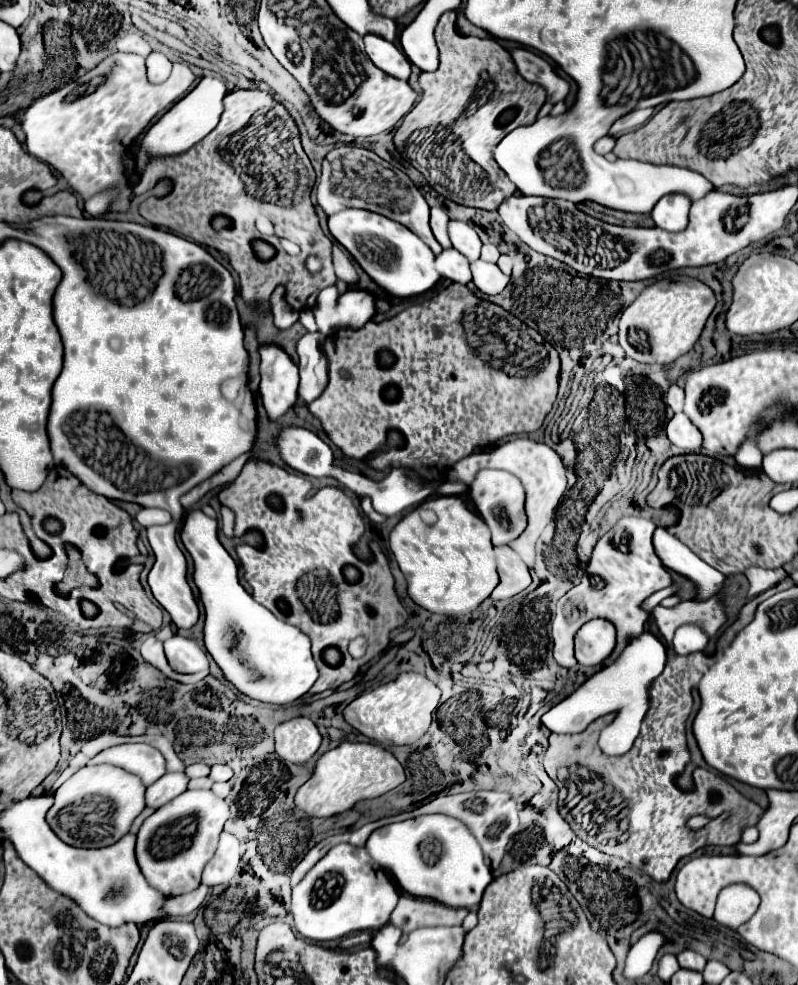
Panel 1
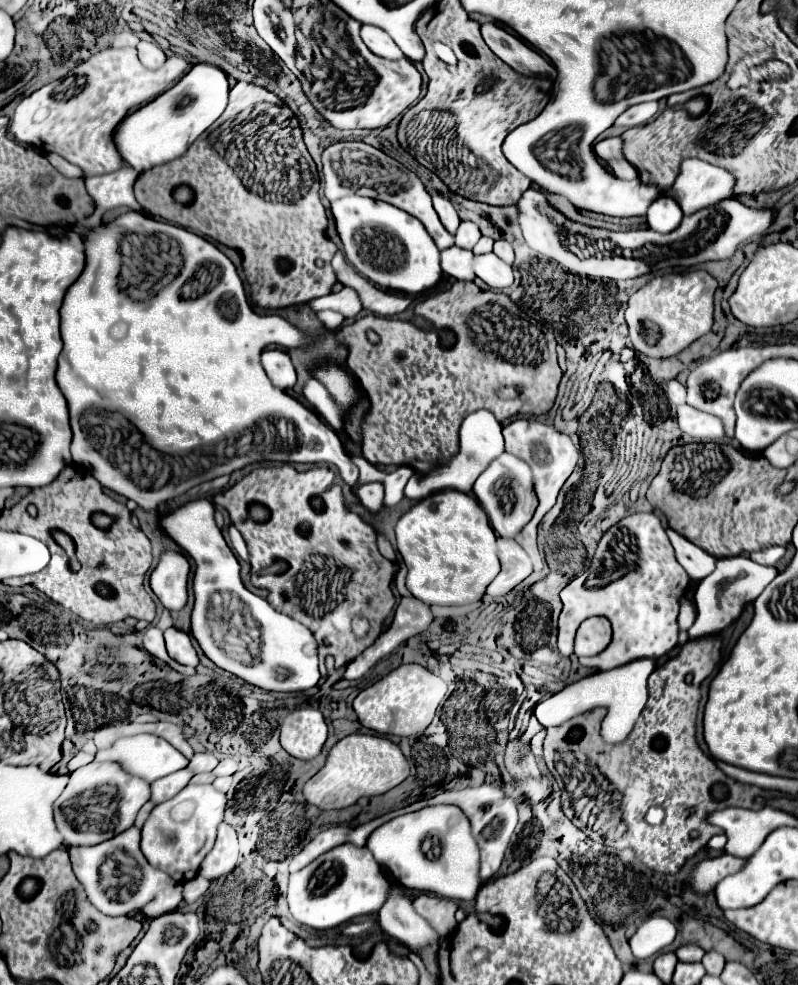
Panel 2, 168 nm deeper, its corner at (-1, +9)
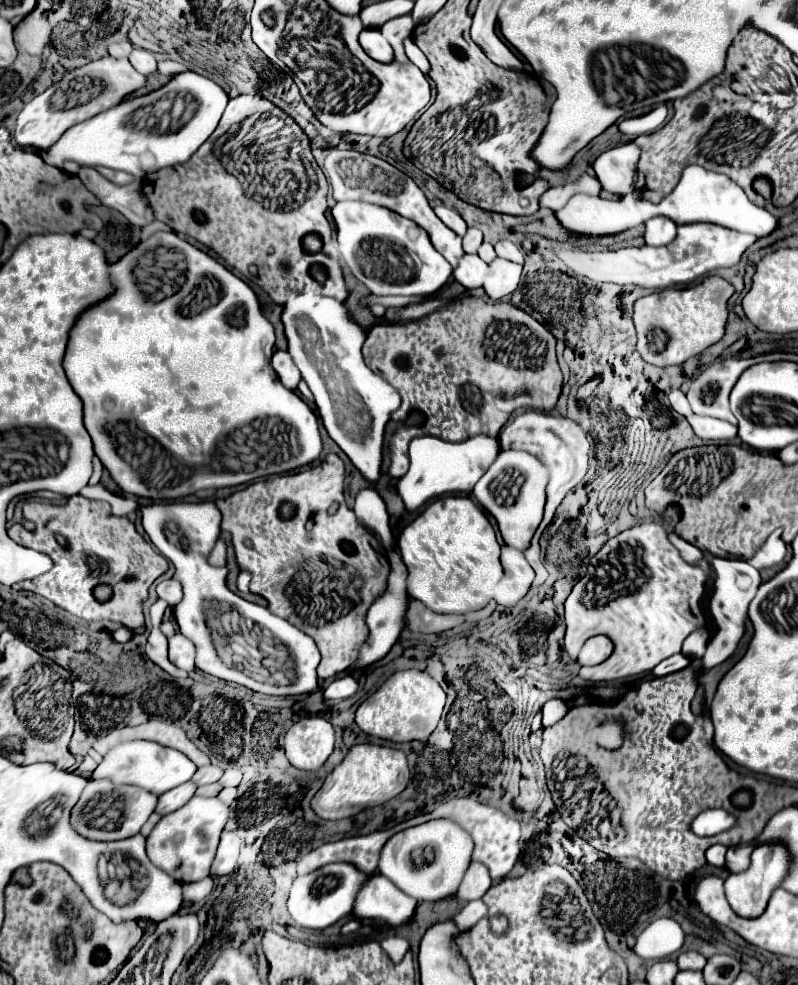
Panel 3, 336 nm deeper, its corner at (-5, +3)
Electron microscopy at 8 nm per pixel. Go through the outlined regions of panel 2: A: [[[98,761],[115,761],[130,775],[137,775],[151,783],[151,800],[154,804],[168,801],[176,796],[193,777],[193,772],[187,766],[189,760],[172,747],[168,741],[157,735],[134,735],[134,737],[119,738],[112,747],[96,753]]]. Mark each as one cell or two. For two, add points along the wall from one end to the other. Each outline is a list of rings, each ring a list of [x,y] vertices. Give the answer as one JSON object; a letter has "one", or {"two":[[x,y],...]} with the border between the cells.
{"A":{"two":[[186,766],[169,772],[151,783]]}}

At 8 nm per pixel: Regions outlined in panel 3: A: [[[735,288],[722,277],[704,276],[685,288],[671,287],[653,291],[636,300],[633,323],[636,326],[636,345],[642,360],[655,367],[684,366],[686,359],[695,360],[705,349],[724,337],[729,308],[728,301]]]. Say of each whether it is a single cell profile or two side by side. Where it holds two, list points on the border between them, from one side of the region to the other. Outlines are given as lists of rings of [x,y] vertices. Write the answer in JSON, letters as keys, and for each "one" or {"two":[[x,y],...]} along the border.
{"A":"one"}

